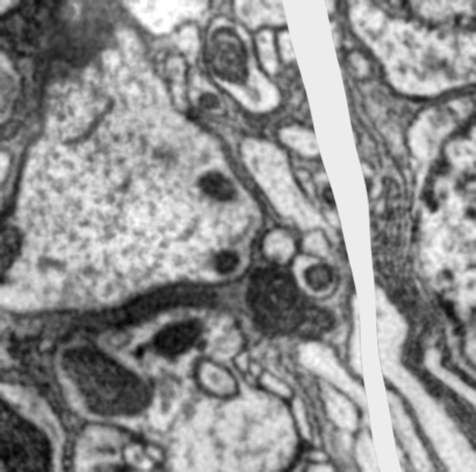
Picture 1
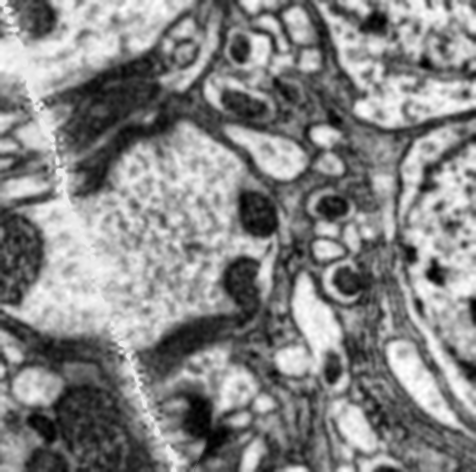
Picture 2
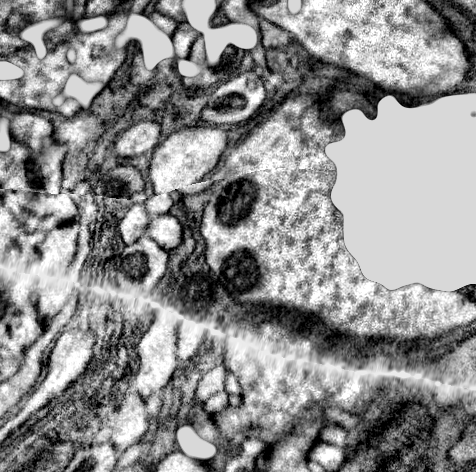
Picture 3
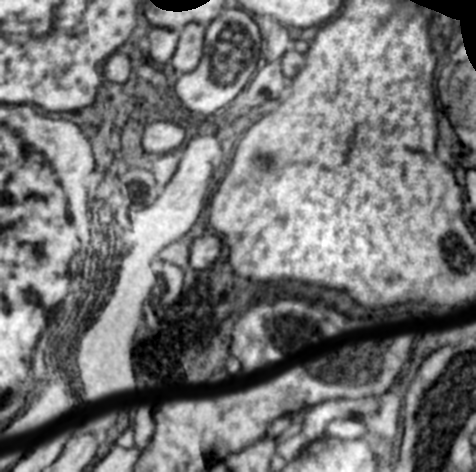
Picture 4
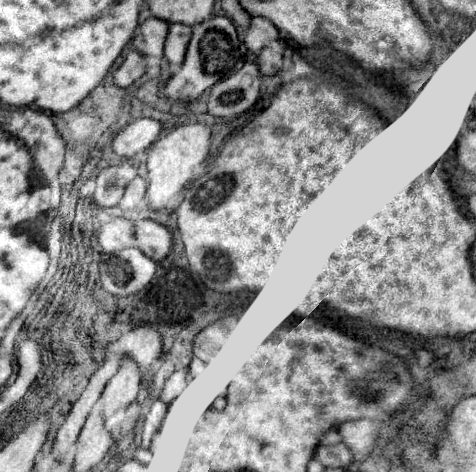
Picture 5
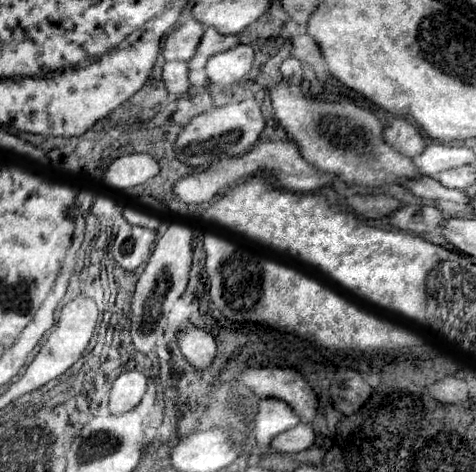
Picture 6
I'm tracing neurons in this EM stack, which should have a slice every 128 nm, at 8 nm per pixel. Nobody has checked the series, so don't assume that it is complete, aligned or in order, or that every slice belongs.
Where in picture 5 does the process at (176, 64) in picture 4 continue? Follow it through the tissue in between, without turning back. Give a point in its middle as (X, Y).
(179, 38)

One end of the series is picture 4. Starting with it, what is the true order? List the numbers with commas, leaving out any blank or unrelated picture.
4, 1, 5, 3, 2, 6

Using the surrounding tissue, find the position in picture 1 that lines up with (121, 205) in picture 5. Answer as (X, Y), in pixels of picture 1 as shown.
(323, 208)

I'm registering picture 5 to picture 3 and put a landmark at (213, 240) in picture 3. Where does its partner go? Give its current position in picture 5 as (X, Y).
(188, 243)

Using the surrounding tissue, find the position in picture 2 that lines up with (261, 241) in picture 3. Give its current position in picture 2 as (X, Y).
(225, 240)

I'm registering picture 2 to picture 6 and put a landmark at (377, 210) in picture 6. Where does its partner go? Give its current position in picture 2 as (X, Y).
(90, 181)

